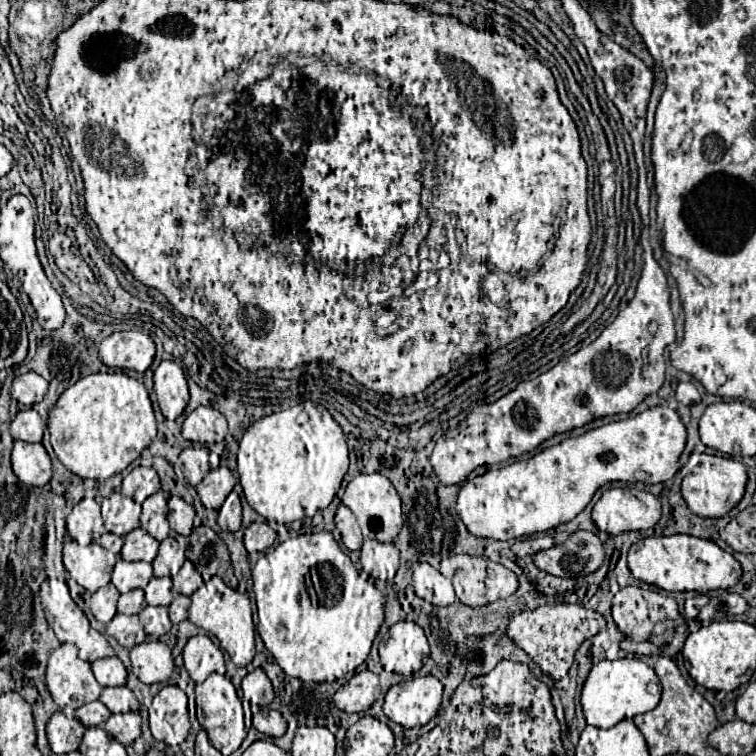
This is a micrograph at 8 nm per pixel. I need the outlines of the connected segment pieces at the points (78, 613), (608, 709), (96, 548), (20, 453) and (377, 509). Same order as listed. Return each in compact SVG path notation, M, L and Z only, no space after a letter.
M47 579L43 581L41 585L41 603L43 603L43 609L45 609L45 617L47 617L47 623L49 627L55 631L57 639L61 643L73 643L77 649L79 649L79 659L83 661L89 661L93 663L95 659L101 659L101 657L111 657L115 655L109 641L95 629L91 629L89 625L89 619L85 617L85 613L77 607L77 603L71 599L69 595L69 587L65 585L65 581L57 581L57 579Z
M623 657L615 661L599 661L587 675L581 689L583 715L589 725L609 729L623 719L633 719L639 713L653 711L661 699L657 673L637 657Z
M67 541L63 545L63 565L69 575L87 591L95 593L111 581L113 565L117 561L115 553L103 549L97 543L79 545L77 541Z
M15 441L11 455L17 479L31 487L45 487L51 481L51 459L41 443Z
M361 473L355 479L351 479L351 483L345 489L343 503L355 513L365 539L377 539L377 541L391 543L397 537L397 533L401 531L401 525L403 525L401 499L395 487L391 485L391 481L379 473L373 473L373 475Z

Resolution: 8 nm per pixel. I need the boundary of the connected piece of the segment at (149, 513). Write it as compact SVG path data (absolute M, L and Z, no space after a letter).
M163 491L153 493L149 501L143 503L143 513L141 513L141 527L153 535L157 541L163 541L165 537L171 535L169 521L167 521L167 499Z

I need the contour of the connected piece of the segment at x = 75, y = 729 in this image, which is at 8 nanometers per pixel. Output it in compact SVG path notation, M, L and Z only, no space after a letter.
M57 711L51 715L47 723L47 739L53 753L63 755L77 751L81 737L85 733L85 727L75 717L67 717L63 711Z

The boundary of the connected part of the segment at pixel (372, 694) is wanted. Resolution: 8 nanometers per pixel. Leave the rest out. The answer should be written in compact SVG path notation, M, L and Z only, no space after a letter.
M361 671L335 693L333 703L345 713L363 713L375 703L379 693L379 677L371 671Z

